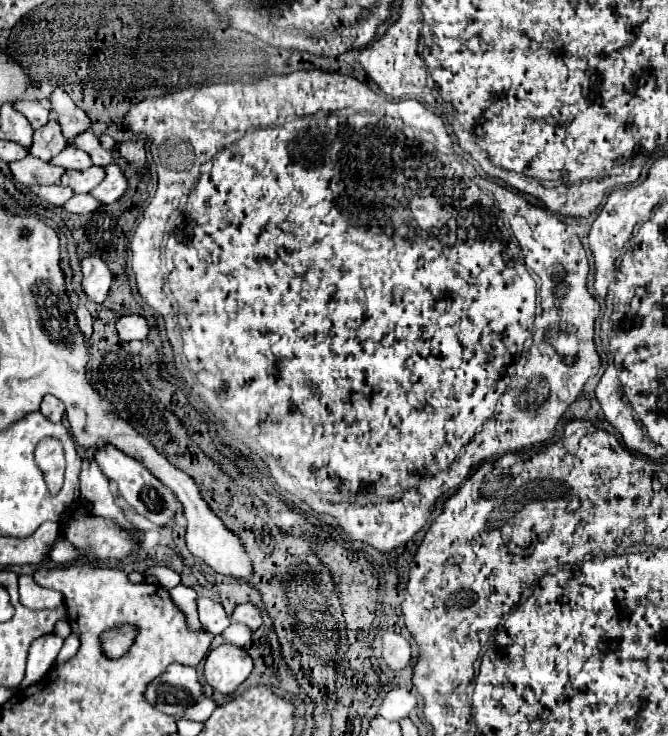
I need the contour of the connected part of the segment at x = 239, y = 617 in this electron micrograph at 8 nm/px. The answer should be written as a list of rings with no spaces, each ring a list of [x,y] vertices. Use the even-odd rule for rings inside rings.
[[[240,604],[240,606],[236,606],[236,610],[230,614],[230,620],[246,624],[250,630],[256,630],[260,626],[260,622],[262,622],[260,612],[258,612],[258,608],[254,604]]]

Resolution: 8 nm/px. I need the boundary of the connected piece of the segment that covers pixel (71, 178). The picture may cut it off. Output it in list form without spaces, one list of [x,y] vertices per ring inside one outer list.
[[[90,166],[88,170],[66,170],[60,178],[62,186],[70,186],[76,194],[90,192],[96,184],[102,182],[104,170],[100,166]]]

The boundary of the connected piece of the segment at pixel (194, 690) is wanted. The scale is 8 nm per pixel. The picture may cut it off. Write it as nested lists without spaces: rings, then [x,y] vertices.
[[[170,664],[162,676],[148,684],[144,696],[156,710],[170,716],[182,716],[190,704],[202,698],[202,686],[194,668]]]

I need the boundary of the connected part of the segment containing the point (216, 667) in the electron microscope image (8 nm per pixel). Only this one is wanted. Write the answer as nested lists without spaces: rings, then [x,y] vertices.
[[[222,642],[214,648],[204,664],[204,682],[220,694],[234,694],[238,686],[250,676],[252,658],[242,646]]]

